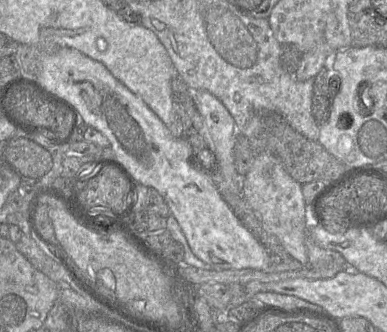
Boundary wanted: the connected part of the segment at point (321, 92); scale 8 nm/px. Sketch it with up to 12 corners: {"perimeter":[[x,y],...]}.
{"perimeter":[[326,67],[315,76],[312,115],[329,119],[340,76]]}

